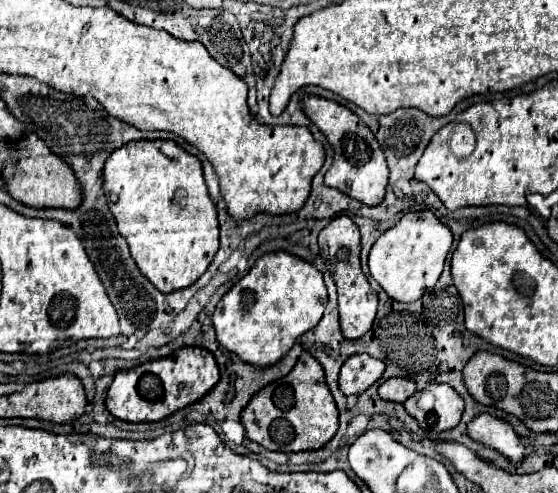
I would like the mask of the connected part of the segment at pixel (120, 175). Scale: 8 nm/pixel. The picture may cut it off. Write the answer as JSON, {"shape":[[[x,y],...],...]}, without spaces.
{"shape":[[[130,141],[112,151],[102,169],[102,181],[108,199],[108,207],[118,223],[120,235],[130,247],[130,255],[136,261],[140,273],[152,281],[162,293],[172,293],[192,285],[210,265],[218,251],[218,219],[216,207],[208,197],[208,189],[202,177],[200,161],[178,147],[174,141]]]}

